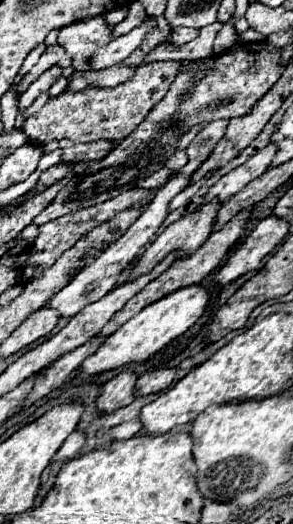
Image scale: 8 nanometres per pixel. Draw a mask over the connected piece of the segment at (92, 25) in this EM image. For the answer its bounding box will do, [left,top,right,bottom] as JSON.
[57,17,111,55]

